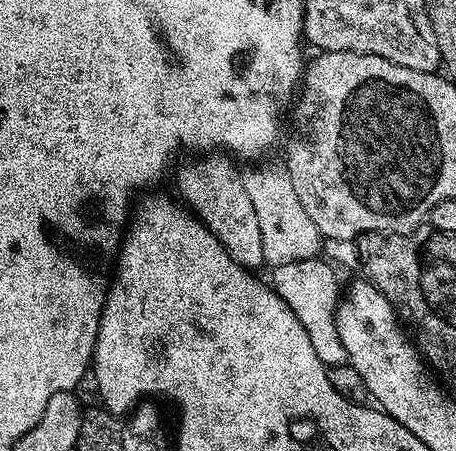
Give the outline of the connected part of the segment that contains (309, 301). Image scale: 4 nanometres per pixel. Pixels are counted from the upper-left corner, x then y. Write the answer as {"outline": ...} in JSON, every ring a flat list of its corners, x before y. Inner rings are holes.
{"outline":[[323,257,292,261,290,265,274,268,270,272,271,279,269,278,270,286,275,288,276,293,285,301,285,305,293,309,305,333,309,333,309,341,313,341,313,349,317,349,317,357,321,357,321,361,327,364,328,368,347,363,345,345,341,345,341,337,337,333,335,324,335,309,341,298,341,286,339,287,339,279,330,265,332,266]]}

